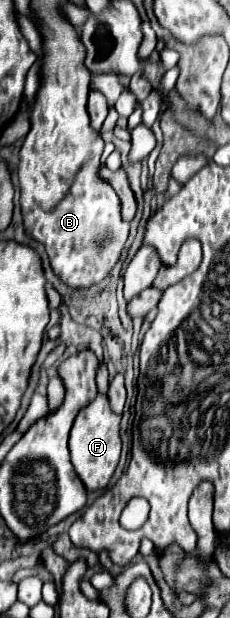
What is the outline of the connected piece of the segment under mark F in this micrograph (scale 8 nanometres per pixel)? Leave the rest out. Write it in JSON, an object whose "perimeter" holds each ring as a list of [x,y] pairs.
{"perimeter":[[[99,394],[75,418],[75,424],[69,436],[69,452],[71,452],[71,462],[75,466],[75,472],[87,490],[103,490],[117,468],[119,454],[121,454],[119,422],[121,422],[121,416],[117,416],[109,408],[109,400],[103,394]]]}

